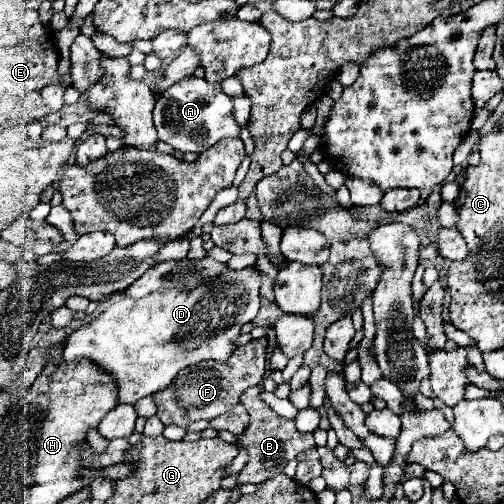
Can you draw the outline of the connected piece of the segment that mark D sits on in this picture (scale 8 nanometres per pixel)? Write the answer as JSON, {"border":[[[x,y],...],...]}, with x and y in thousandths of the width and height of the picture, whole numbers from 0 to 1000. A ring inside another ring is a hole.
{"border":[[[490,528],[478,536],[450,532],[442,548],[391,563],[379,575],[335,571],[323,579],[300,579],[276,595],[240,591],[236,599],[220,603],[196,631],[153,651],[137,667],[125,710],[133,718],[161,714],[165,706],[181,710],[188,722],[196,722],[204,734],[220,738],[232,750],[236,794],[248,802],[268,802],[272,794],[331,770],[331,762],[339,762],[339,754],[379,722],[391,722],[399,714],[446,718],[466,694],[466,675],[478,667],[478,647],[498,639],[514,619],[518,607],[514,571],[518,571],[514,536],[506,528]]]}

